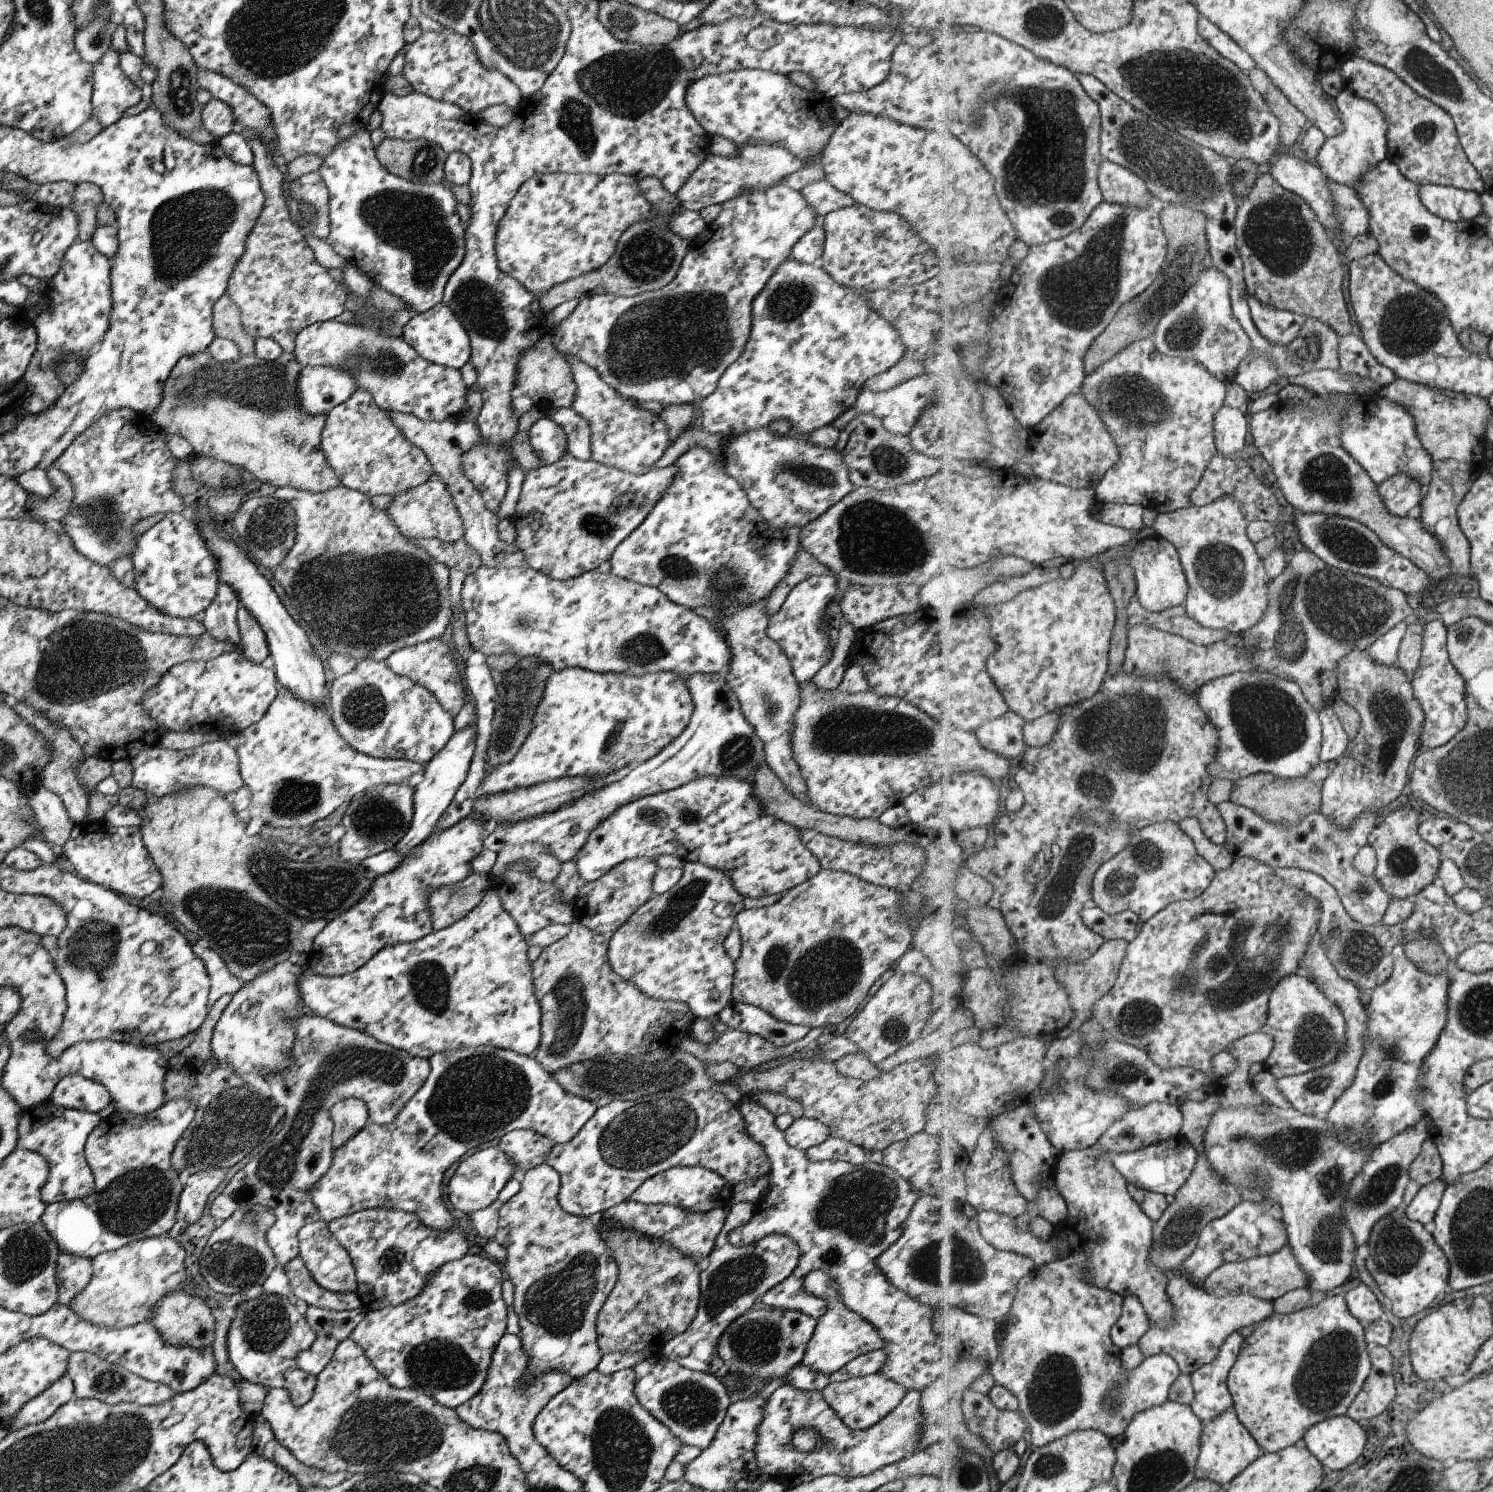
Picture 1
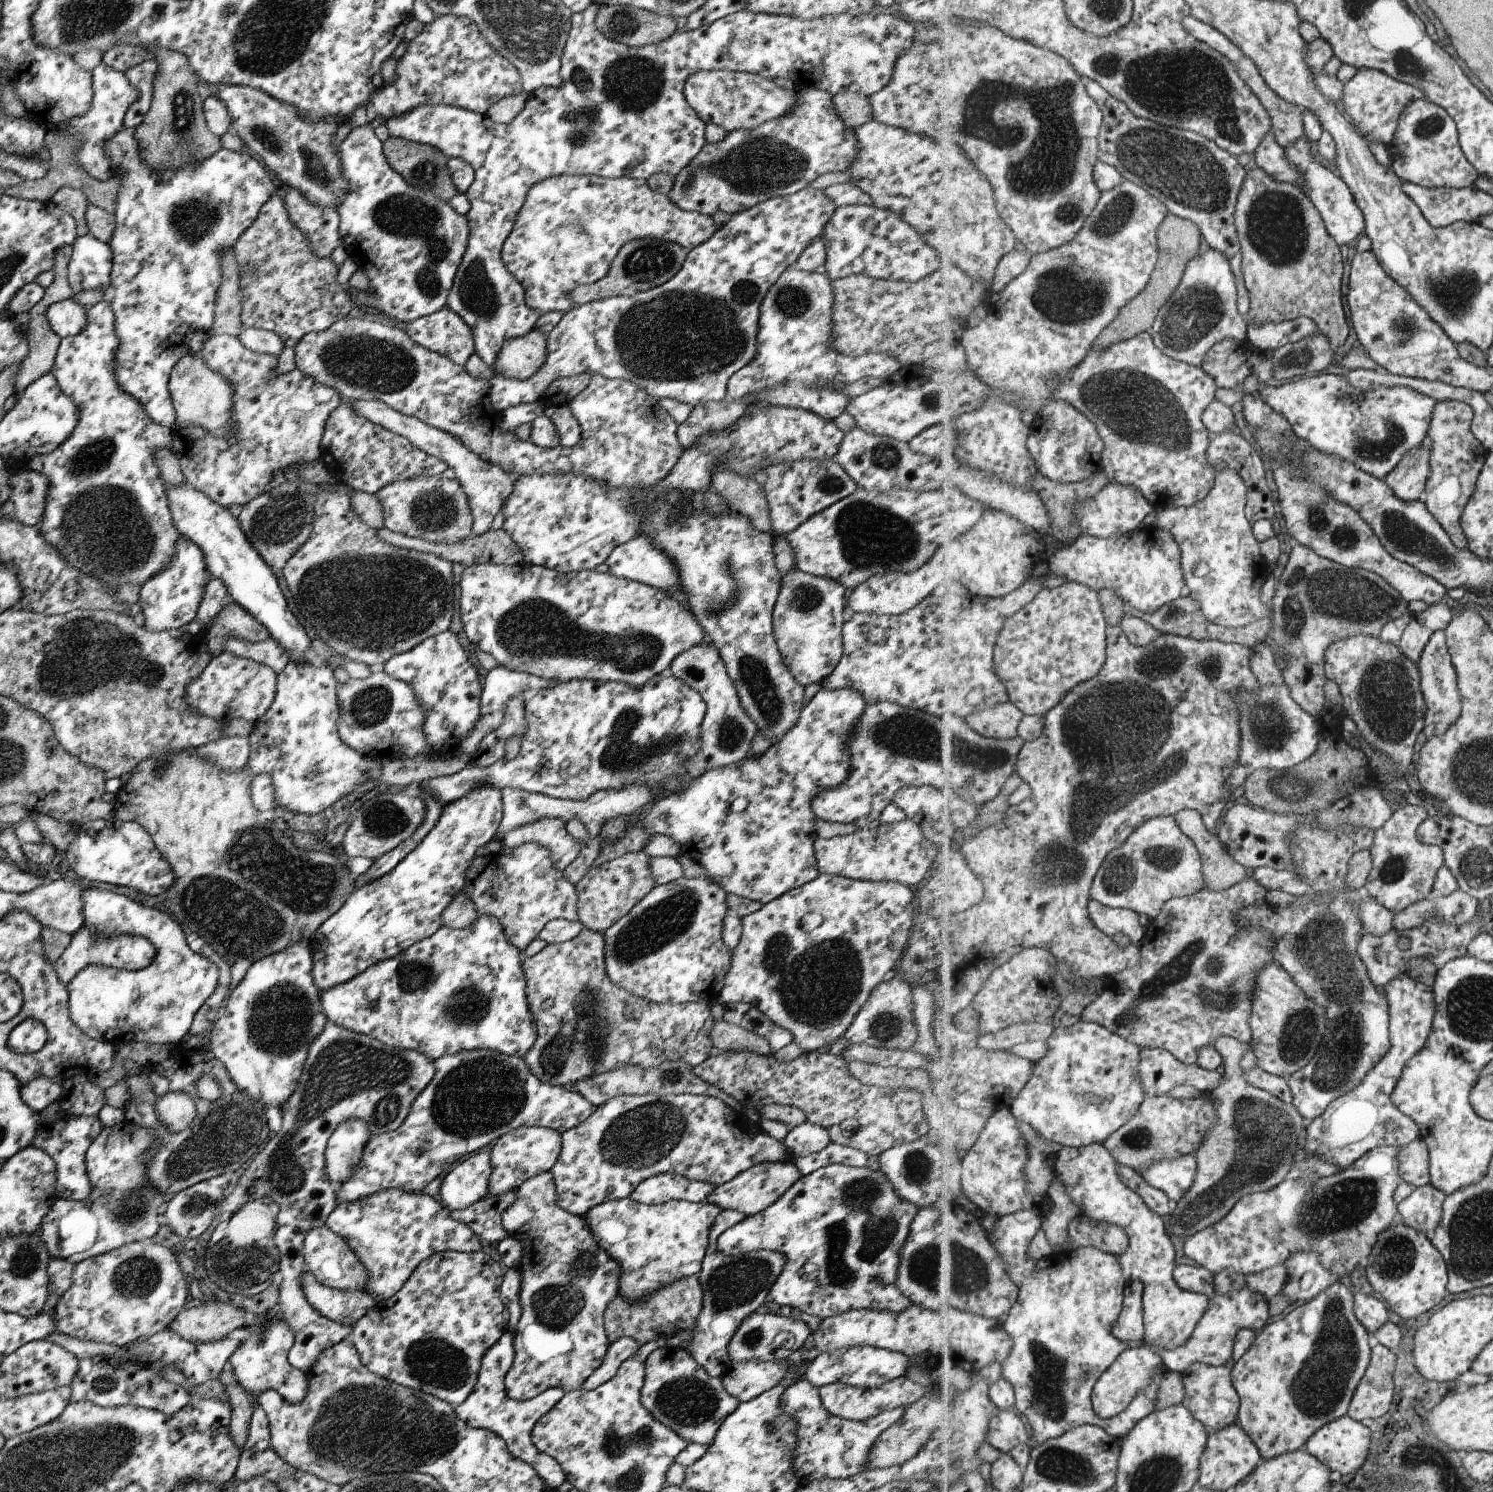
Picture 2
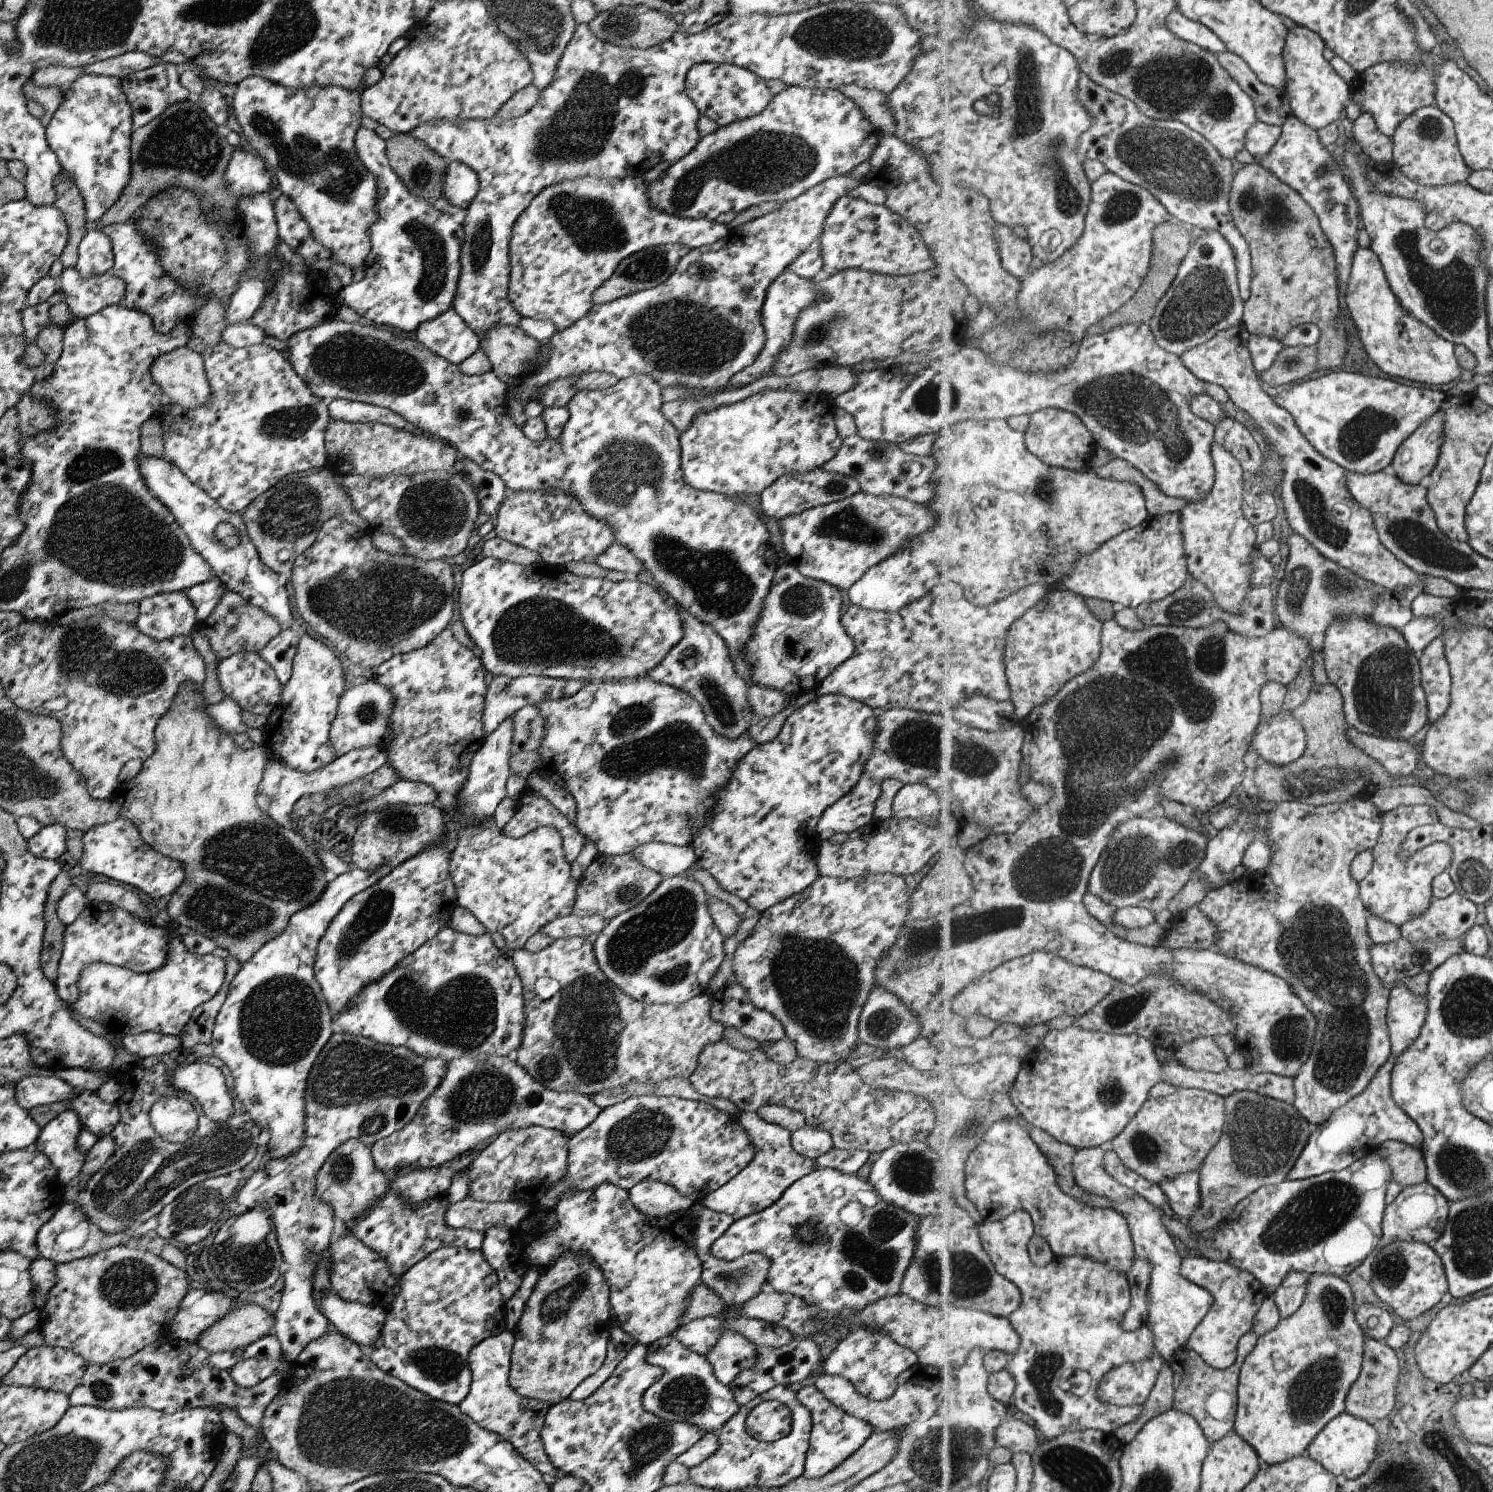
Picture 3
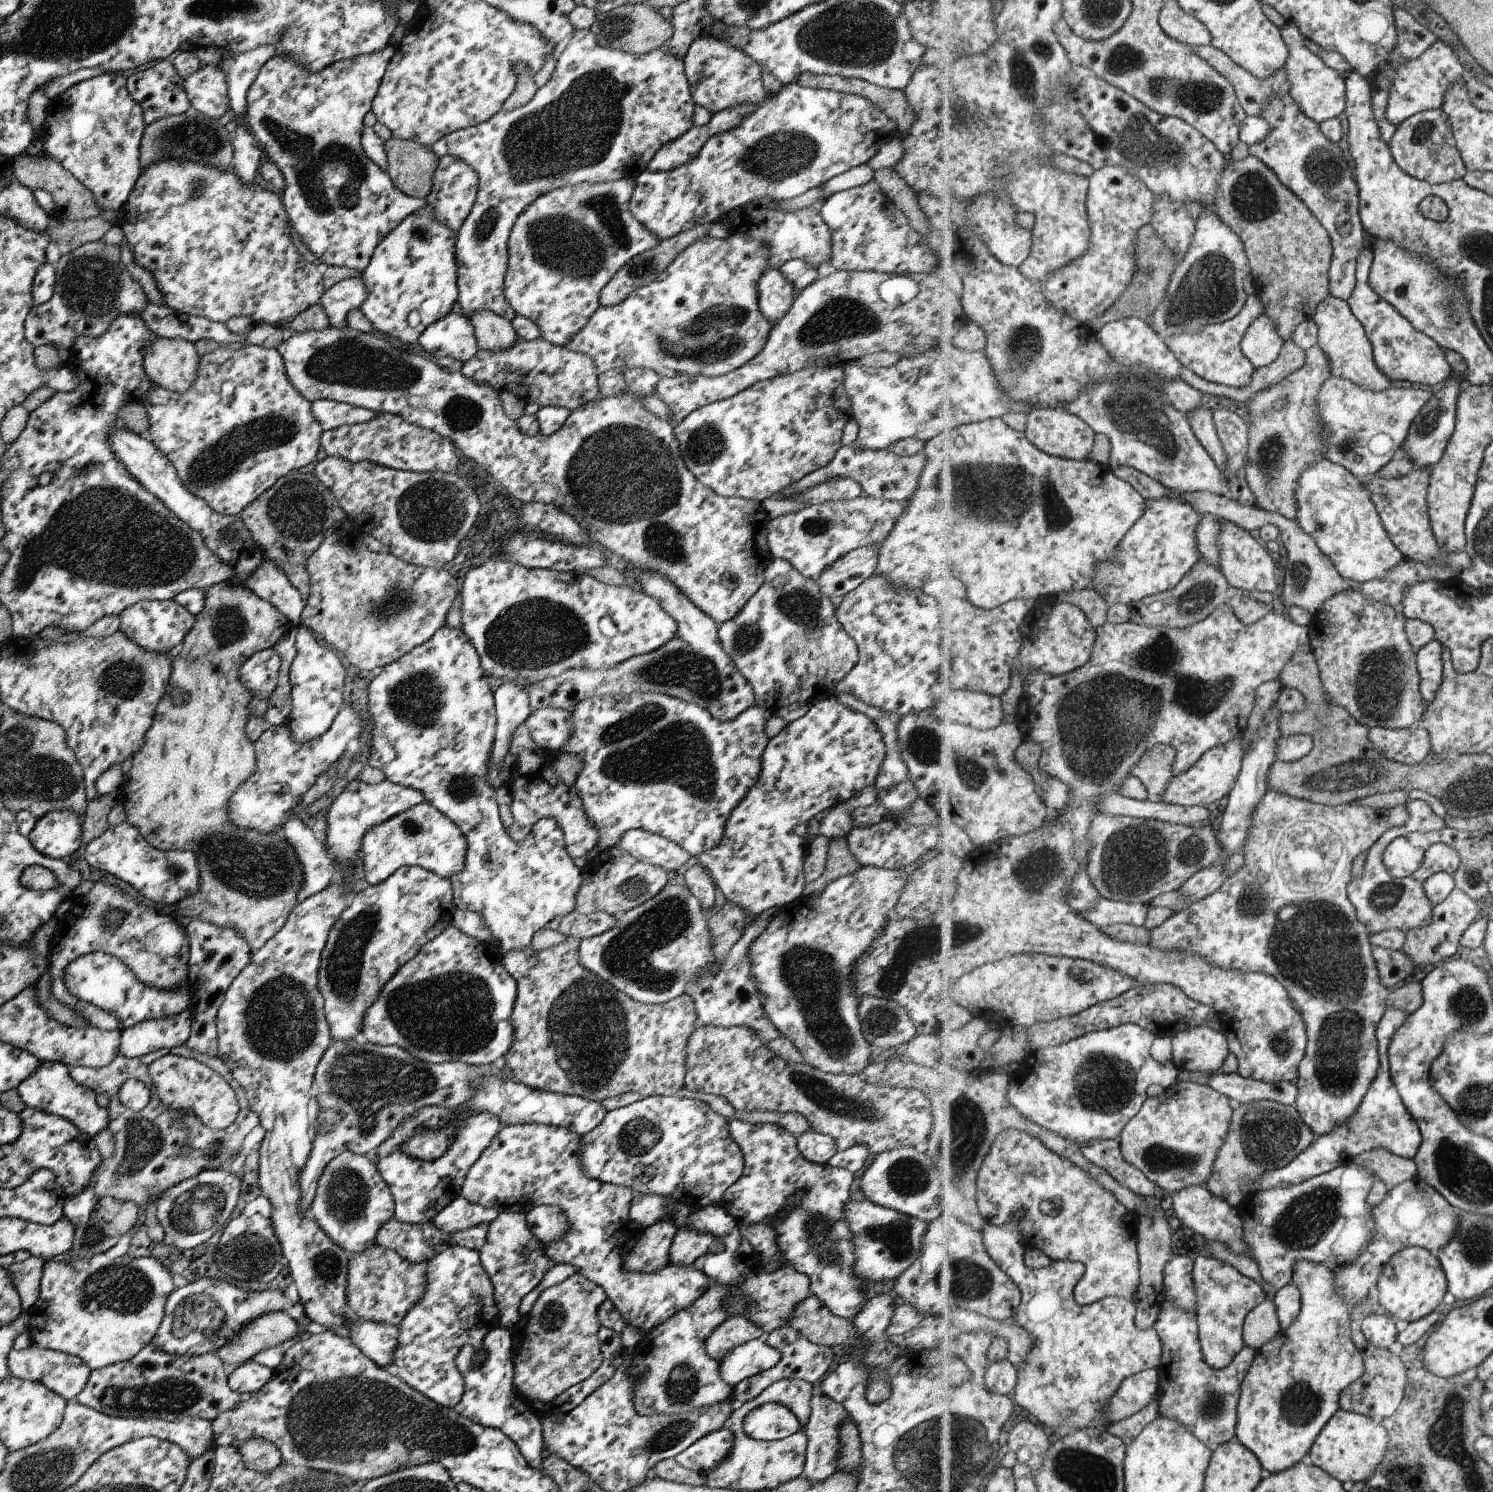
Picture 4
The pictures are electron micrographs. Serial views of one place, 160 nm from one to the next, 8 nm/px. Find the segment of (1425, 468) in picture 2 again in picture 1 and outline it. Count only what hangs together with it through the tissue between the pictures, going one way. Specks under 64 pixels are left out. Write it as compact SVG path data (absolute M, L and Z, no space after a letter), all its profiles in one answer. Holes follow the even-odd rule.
M1407 473L1391 476L1382 482L1379 488L1387 508L1394 515L1402 517L1409 514L1415 506L1419 506L1424 496L1422 482L1410 477Z

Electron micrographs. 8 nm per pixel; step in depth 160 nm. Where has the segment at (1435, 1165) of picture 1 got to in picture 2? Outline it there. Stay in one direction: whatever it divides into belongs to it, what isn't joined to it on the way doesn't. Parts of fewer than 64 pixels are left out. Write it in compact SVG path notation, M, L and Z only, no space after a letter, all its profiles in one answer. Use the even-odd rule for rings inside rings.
M1418 1137L1408 1146L1401 1147L1398 1158L1402 1181L1416 1188L1432 1183L1430 1151L1423 1138Z

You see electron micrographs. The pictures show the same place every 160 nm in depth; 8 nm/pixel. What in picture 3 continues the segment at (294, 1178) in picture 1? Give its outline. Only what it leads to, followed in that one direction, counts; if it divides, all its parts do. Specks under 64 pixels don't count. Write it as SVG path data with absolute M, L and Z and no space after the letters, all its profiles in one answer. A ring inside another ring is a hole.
M347 1032L333 1033L313 1061L305 1081L304 1141L300 1150L285 1159L262 1162L258 1171L243 1184L237 1196L234 1196L233 1204L243 1204L247 1209L260 1206L270 1212L280 1254L283 1261L289 1264L287 1272L282 1274L284 1286L272 1322L284 1362L289 1363L297 1358L308 1342L326 1333L329 1323L311 1298L314 1262L321 1252L327 1250L329 1235L333 1232L332 1210L317 1198L314 1191L317 1171L329 1153L346 1140L357 1139L369 1147L403 1128L415 1116L421 1103L439 1086L446 1066L447 1062L442 1058L423 1058L404 1046L382 1045L363 1037L354 1037Z

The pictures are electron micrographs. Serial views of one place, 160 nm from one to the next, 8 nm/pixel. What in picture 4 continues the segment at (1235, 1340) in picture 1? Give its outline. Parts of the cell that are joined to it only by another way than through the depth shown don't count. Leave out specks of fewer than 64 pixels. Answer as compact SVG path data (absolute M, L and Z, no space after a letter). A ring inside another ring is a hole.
M1165 1301L1162 1304L1157 1322L1154 1324L1157 1334L1161 1337L1163 1345L1163 1358L1157 1370L1160 1371L1160 1390L1158 1401L1160 1402L1160 1414L1168 1419L1175 1419L1191 1430L1197 1438L1200 1438L1214 1452L1216 1448L1236 1438L1236 1426L1238 1423L1238 1404L1242 1393L1242 1386L1249 1369L1256 1360L1257 1350L1249 1345L1233 1359L1229 1366L1222 1369L1209 1366L1204 1359L1202 1344L1200 1341L1200 1328L1197 1315L1188 1310L1183 1310L1176 1302Z

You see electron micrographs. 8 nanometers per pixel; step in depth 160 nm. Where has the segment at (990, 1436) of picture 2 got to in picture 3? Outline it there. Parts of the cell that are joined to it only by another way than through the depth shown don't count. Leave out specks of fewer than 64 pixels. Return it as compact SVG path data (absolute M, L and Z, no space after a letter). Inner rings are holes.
M1012 1412L995 1430L997 1446L1005 1447L1011 1453L1025 1452L1033 1456L1042 1442L1037 1441L1037 1430L1033 1424L1021 1421Z

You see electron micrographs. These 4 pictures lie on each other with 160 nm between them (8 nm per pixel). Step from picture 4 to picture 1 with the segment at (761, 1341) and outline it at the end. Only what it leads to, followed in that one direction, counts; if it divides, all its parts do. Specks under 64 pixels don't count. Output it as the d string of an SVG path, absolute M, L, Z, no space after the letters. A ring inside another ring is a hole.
M749 1203L729 1205L728 1213L715 1237L711 1252L706 1256L699 1272L699 1300L695 1316L690 1325L677 1336L668 1340L658 1354L677 1362L692 1371L701 1371L712 1375L720 1375L723 1363L717 1354L717 1345L725 1329L745 1311L759 1305L763 1294L772 1286L787 1278L799 1258L798 1245L785 1235L765 1235L749 1246L733 1246L727 1234L741 1225L747 1224L755 1212Z

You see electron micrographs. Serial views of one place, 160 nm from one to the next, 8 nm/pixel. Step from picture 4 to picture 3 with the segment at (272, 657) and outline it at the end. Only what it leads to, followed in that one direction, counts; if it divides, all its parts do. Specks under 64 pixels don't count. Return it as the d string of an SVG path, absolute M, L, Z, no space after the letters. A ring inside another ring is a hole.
M243 651L221 659L217 662L216 672L225 700L228 698L229 703L235 701L241 710L267 717L278 704L282 688L273 669L257 653Z

